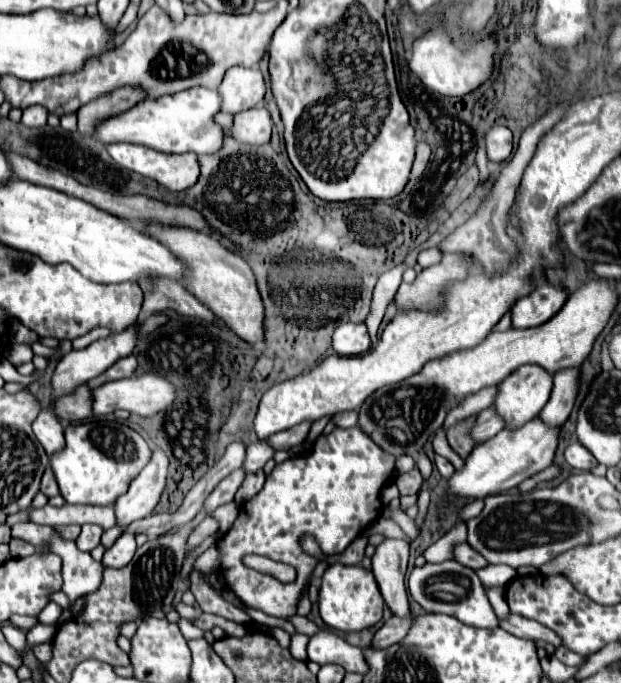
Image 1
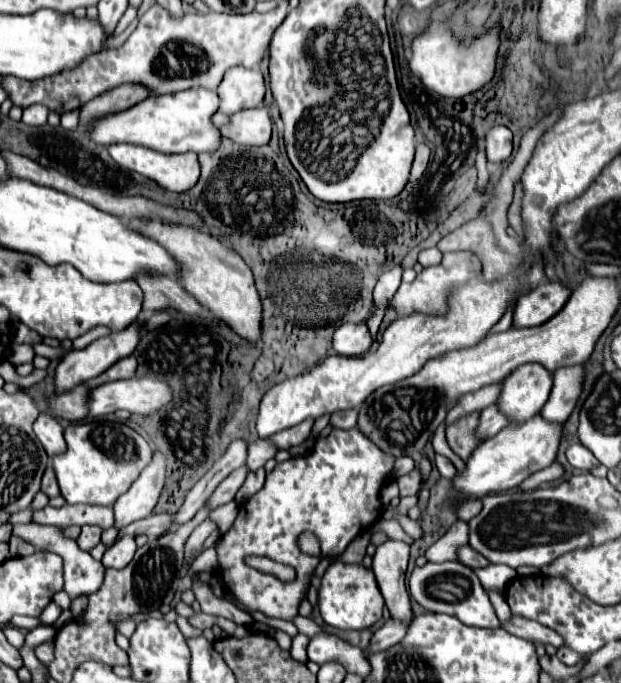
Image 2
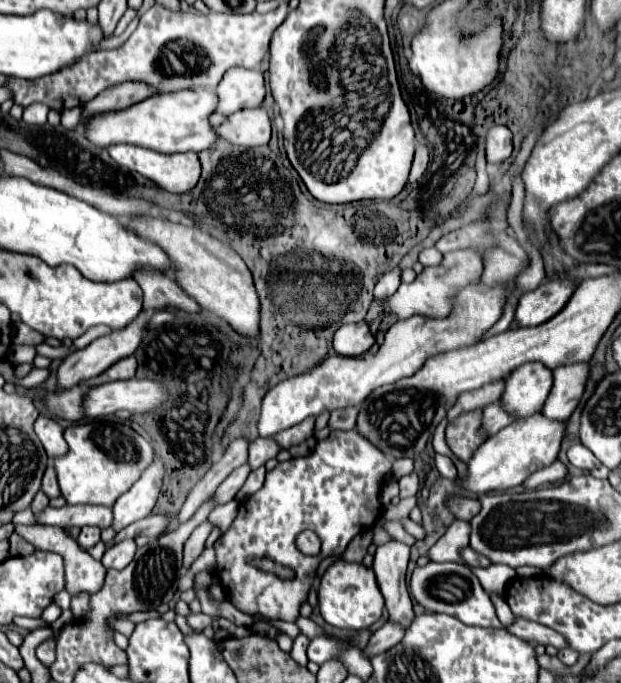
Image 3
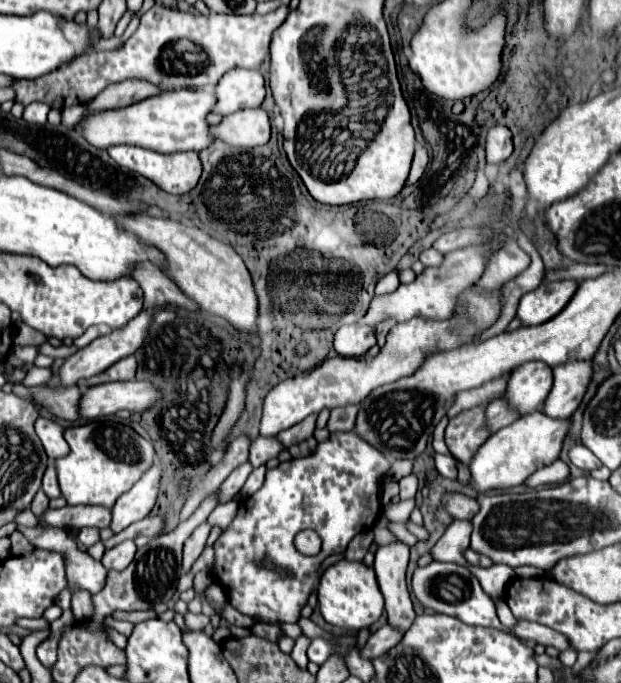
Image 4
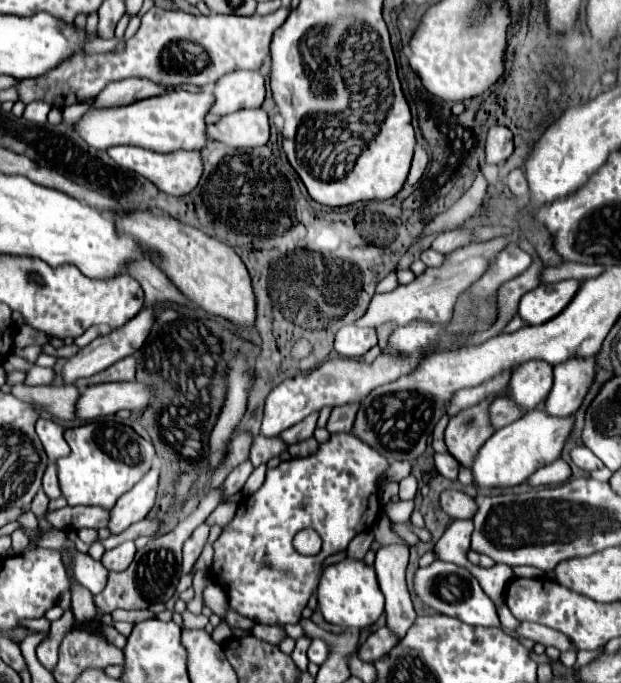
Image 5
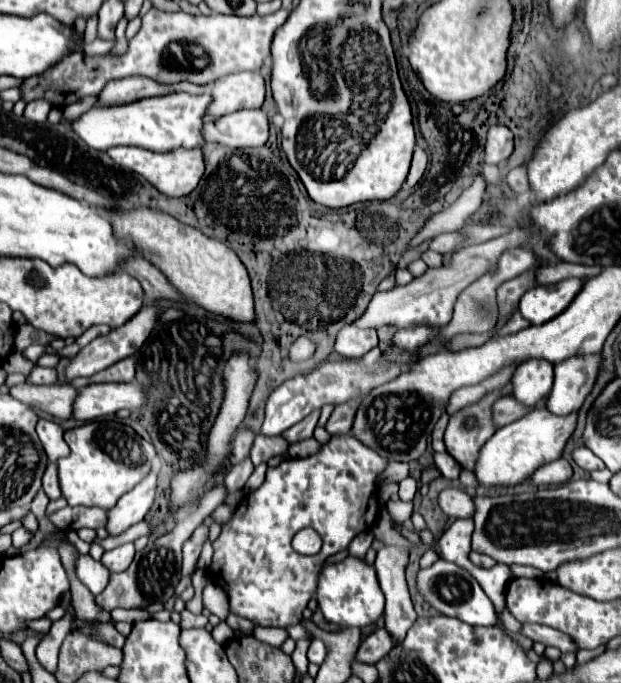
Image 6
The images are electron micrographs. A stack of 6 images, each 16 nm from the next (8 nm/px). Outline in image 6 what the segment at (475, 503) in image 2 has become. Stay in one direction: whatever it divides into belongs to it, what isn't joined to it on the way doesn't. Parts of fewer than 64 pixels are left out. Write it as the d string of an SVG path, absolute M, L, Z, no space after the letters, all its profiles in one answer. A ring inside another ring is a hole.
M444 490L440 492L438 502L450 518L472 518L476 512L474 500L462 490Z

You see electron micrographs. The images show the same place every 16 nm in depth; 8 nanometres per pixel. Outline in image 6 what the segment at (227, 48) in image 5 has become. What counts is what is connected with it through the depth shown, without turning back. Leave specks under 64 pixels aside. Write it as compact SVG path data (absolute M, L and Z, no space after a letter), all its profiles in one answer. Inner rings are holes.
M150 8L142 16L142 26L138 34L128 40L128 50L124 54L102 54L88 56L84 52L72 54L68 60L56 64L56 68L44 72L44 76L34 76L24 80L18 90L24 102L46 100L56 108L70 106L86 96L96 96L100 90L118 78L146 76L160 84L192 82L198 86L212 86L220 76L238 70L260 70L264 58L270 56L270 42L274 32L286 22L288 12L280 8L268 16L192 16L186 12L164 12Z

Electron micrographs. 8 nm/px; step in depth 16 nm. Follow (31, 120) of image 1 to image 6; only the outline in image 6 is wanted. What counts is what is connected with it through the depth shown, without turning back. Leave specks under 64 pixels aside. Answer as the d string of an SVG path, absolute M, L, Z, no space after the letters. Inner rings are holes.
M34 100L32 104L26 104L26 110L24 110L24 118L32 120L32 122L46 122L46 116L50 112L50 104L44 102L44 100Z

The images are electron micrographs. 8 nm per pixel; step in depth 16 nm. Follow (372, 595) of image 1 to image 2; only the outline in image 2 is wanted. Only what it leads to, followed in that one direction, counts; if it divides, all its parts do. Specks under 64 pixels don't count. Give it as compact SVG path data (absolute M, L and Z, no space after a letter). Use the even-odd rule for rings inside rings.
M334 562L322 576L322 584L318 590L318 608L322 620L334 628L364 630L374 626L382 618L384 598L372 576L372 570L366 570L360 564Z

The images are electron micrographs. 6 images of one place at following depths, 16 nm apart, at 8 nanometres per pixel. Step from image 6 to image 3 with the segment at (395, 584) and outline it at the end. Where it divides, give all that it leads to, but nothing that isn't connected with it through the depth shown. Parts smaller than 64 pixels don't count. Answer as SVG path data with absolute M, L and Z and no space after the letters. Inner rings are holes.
M390 540L376 548L374 566L372 566L380 592L386 600L390 620L400 622L404 626L410 626L410 622L414 620L412 600L410 600L406 580L404 580L406 566L408 566L408 554L410 554L408 544Z

